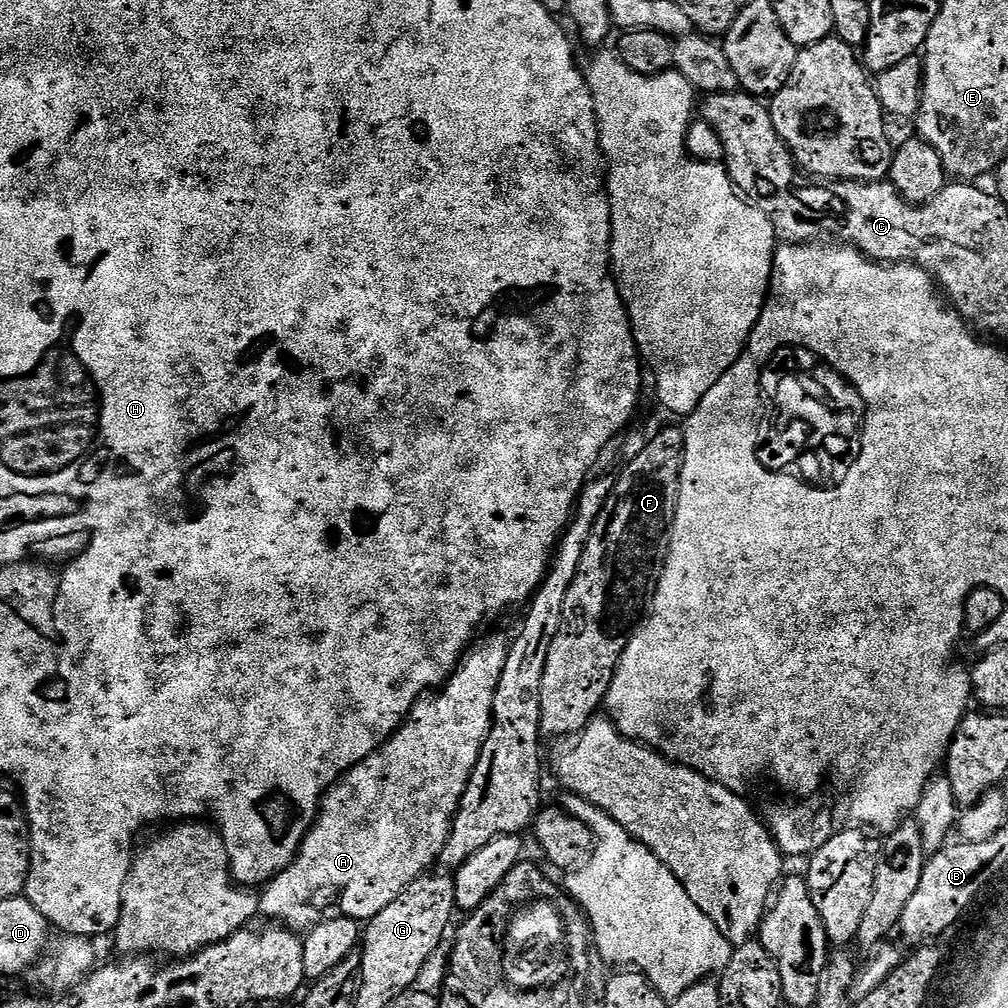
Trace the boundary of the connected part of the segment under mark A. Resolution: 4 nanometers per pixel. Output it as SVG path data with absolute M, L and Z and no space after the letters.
M483 636L464 653L456 671L439 690L421 696L404 723L325 792L312 829L300 844L300 853L290 866L263 885L259 893L261 917L269 916L272 919L269 921L283 922L293 930L310 930L326 919L324 911L338 903L344 892L343 915L367 922L382 914L394 898L425 875L432 863L439 861L482 746L492 729L494 694L498 690L498 678L502 678L502 668L506 666L509 637Z

